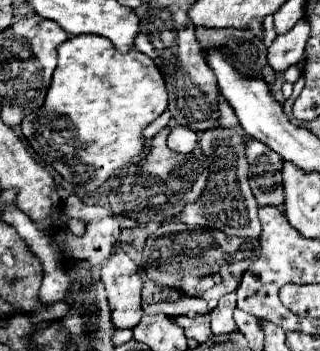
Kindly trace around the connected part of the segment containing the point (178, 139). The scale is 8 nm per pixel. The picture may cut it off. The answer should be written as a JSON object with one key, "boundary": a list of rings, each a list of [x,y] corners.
{"boundary":[[[181,125],[173,127],[169,137],[167,137],[167,147],[171,151],[179,151],[179,153],[189,153],[193,151],[197,145],[197,133],[191,129],[185,129]]]}

